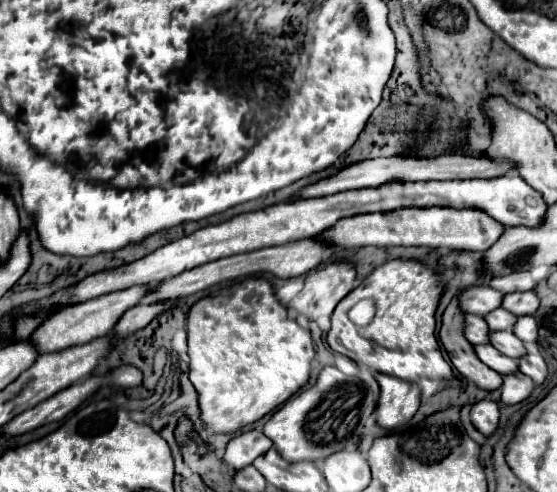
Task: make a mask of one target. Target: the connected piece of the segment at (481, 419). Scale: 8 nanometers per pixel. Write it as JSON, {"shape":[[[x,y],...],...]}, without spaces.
{"shape":[[[489,398],[477,402],[471,410],[471,420],[481,434],[491,436],[499,428],[499,408],[497,408],[497,404]]]}

